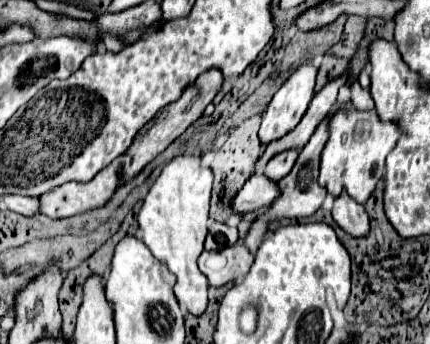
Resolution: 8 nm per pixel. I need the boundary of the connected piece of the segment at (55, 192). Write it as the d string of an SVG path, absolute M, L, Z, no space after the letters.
M209 68L203 76L199 76L197 84L191 84L191 86L187 86L183 90L179 100L171 102L167 108L161 108L155 114L155 120L147 122L139 130L139 136L135 136L135 140L131 142L131 148L127 148L127 152L123 152L123 156L117 156L107 168L103 168L87 184L83 184L83 182L67 182L67 184L61 184L59 188L53 188L45 196L39 196L39 210L45 216L51 216L51 218L67 218L67 216L83 214L83 212L89 212L89 210L105 206L113 198L113 194L117 192L117 188L123 182L129 182L133 176L137 176L157 154L161 154L177 136L181 136L203 114L205 106L209 102L213 102L215 94L221 90L221 86L223 86L223 74L219 72L219 68Z

